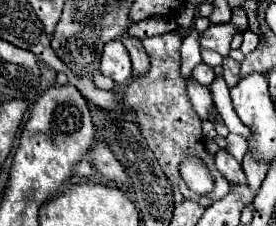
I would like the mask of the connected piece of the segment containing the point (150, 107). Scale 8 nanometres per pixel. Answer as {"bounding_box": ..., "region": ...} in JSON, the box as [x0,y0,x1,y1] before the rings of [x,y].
{"bounding_box":[123,33,231,207],"region":[[[165,33],[159,37],[149,37],[143,39],[143,47],[147,51],[147,55],[151,57],[151,67],[147,73],[143,73],[141,77],[135,77],[129,81],[129,87],[123,93],[123,105],[131,107],[137,117],[131,119],[129,115],[123,115],[127,121],[133,121],[139,125],[143,137],[147,139],[151,151],[157,155],[161,169],[167,173],[167,177],[171,177],[171,181],[175,181],[181,189],[181,193],[187,197],[187,187],[185,183],[179,179],[179,163],[185,157],[197,157],[201,159],[211,175],[213,175],[213,191],[207,193],[201,201],[207,201],[207,207],[215,201],[219,201],[223,195],[227,195],[227,191],[231,189],[231,185],[227,183],[227,179],[223,179],[223,175],[219,175],[213,157],[205,151],[203,147],[203,135],[201,135],[201,119],[197,117],[197,113],[193,111],[187,91],[185,91],[185,79],[179,75],[179,65],[181,65],[181,57],[179,57],[179,47],[181,47],[181,37],[177,33]]]}

